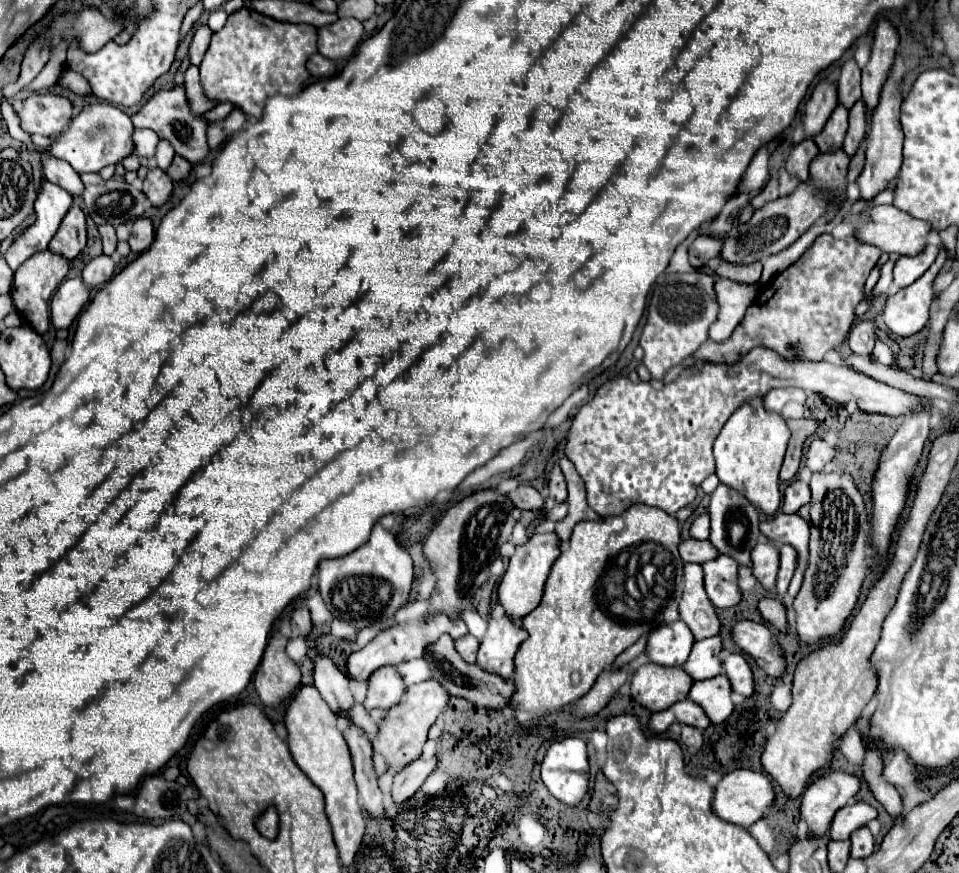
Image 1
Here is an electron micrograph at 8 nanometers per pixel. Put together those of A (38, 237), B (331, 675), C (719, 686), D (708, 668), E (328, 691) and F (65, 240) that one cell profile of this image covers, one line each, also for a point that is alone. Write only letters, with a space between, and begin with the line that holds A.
A
B E
C
D
F

